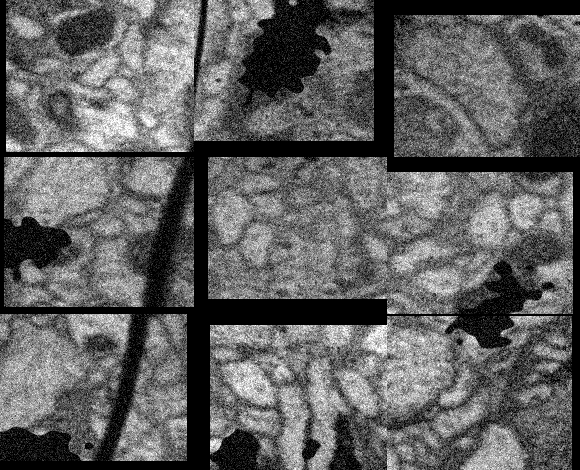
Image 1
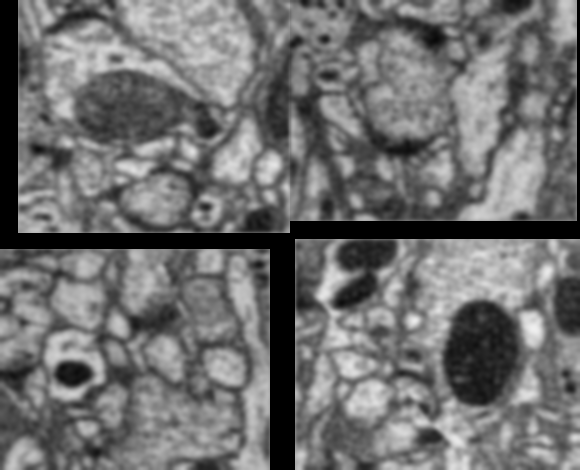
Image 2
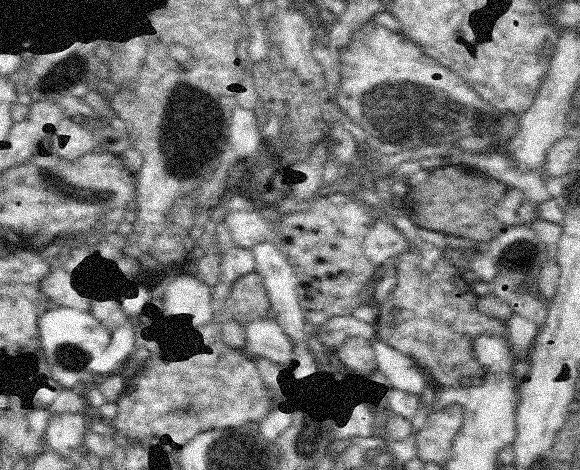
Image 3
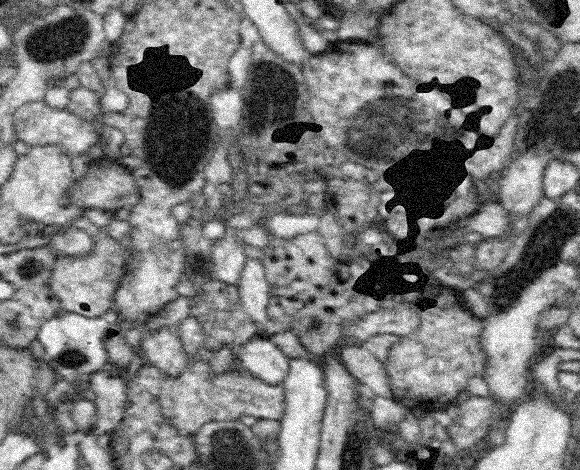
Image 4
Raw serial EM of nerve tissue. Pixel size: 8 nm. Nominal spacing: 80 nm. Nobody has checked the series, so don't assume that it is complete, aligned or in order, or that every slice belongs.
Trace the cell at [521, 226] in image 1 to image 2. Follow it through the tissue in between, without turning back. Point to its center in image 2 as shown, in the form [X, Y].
[269, 167]

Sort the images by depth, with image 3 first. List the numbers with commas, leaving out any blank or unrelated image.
3, 2, 4, 1

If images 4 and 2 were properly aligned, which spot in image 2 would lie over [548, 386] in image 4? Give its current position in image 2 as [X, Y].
[523, 133]

